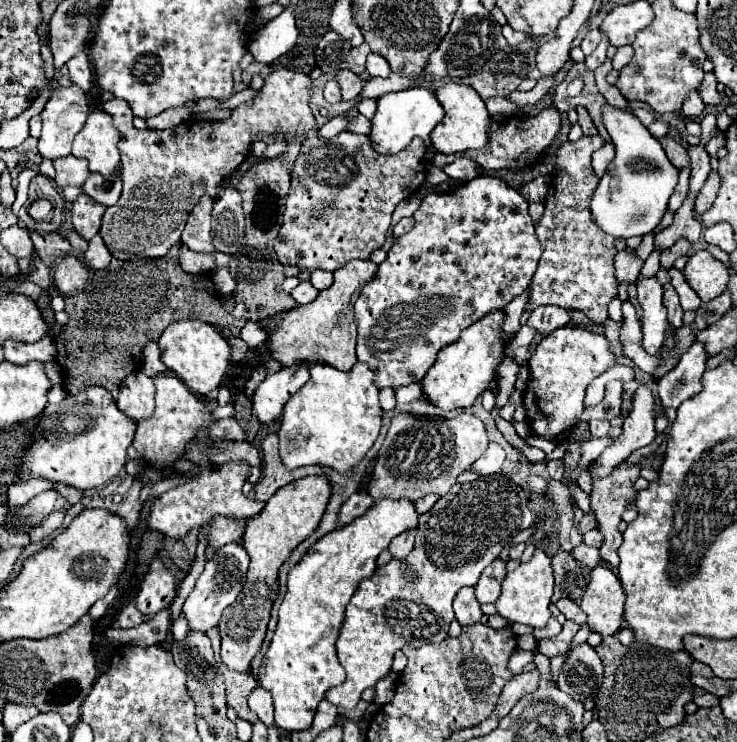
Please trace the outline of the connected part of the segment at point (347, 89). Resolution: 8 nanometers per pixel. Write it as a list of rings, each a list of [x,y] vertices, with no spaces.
[[[340,69],[340,71],[336,73],[336,81],[338,81],[340,87],[342,87],[342,99],[350,101],[350,99],[356,99],[356,97],[358,97],[358,93],[360,93],[360,89],[362,89],[362,79],[360,79],[354,71],[350,71],[350,69]]]

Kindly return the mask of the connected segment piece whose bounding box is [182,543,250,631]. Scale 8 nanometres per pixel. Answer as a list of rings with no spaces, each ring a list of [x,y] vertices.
[[[228,543],[214,551],[212,559],[206,563],[206,569],[198,577],[194,591],[190,593],[190,597],[186,599],[186,603],[182,607],[182,613],[186,615],[186,619],[190,623],[190,631],[208,631],[210,627],[218,625],[222,611],[230,603],[234,603],[238,593],[242,591],[242,587],[246,583],[248,565],[250,565],[250,557],[242,543]]]

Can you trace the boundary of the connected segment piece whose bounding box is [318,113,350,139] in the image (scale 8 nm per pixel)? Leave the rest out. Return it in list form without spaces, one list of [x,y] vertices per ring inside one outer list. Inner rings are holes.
[[[344,113],[344,115],[338,115],[338,117],[334,117],[334,119],[328,119],[328,123],[318,129],[318,135],[330,139],[330,137],[346,131],[346,129],[348,129],[348,123],[350,123],[350,119],[346,117],[346,113]]]

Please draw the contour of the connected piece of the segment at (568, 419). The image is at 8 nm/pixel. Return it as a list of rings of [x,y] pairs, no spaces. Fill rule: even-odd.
[[[564,325],[558,331],[546,335],[536,345],[528,365],[530,379],[524,393],[524,405],[526,419],[530,421],[530,437],[544,437],[548,441],[556,441],[560,435],[574,429],[580,421],[578,417],[586,411],[586,387],[592,379],[602,375],[612,365],[616,365],[616,355],[606,335],[570,325]]]

